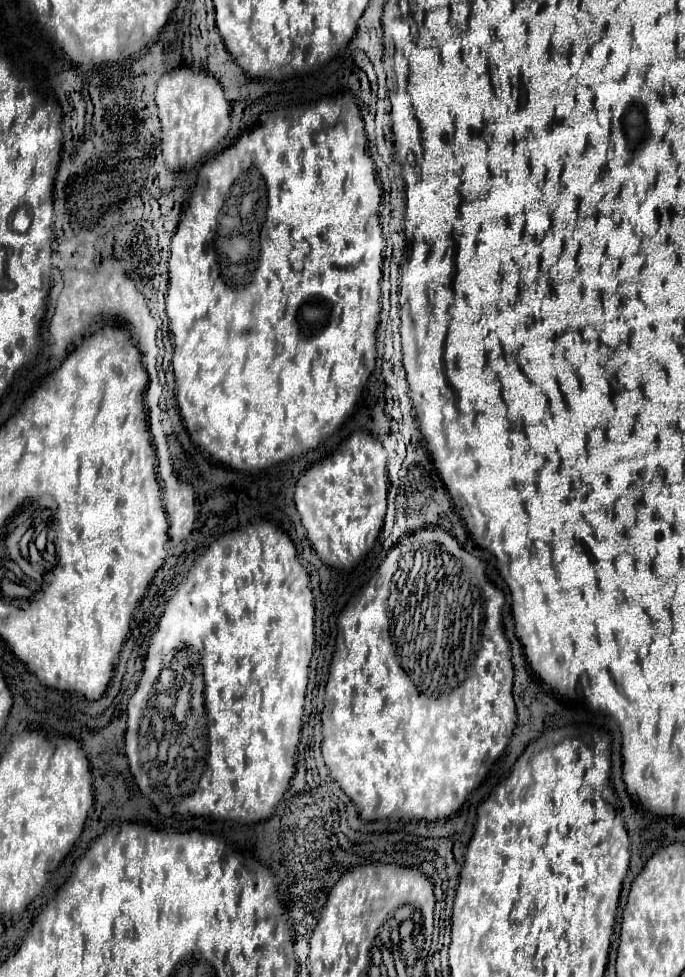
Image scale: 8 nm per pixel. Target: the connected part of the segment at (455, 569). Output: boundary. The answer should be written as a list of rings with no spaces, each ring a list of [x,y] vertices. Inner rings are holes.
[[[430,527],[424,531],[416,531],[404,537],[398,545],[390,549],[380,569],[362,587],[362,593],[356,595],[354,603],[344,609],[338,619],[338,639],[336,639],[336,653],[330,669],[330,677],[326,683],[326,699],[322,711],[322,755],[328,767],[330,777],[342,787],[342,791],[352,799],[358,809],[360,819],[364,821],[378,821],[378,819],[404,819],[404,821],[444,821],[456,815],[466,797],[482,783],[486,773],[490,771],[492,763],[504,753],[512,731],[516,727],[516,705],[512,697],[512,681],[514,681],[514,667],[510,645],[504,637],[502,629],[502,609],[504,595],[486,579],[484,575],[484,561],[464,551],[458,541],[446,533],[444,529]]]

